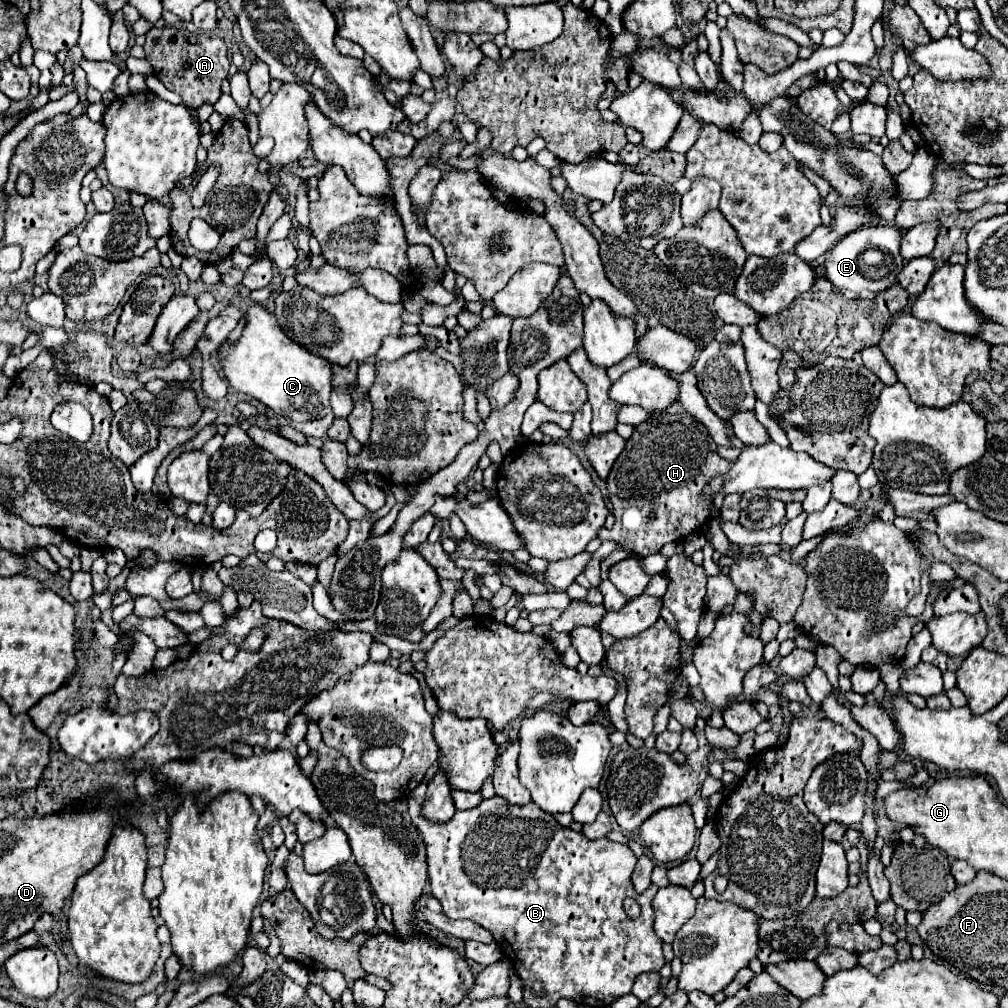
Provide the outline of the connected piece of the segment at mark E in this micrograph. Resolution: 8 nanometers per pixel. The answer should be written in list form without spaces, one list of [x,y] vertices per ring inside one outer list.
[[[866,227],[860,231],[850,233],[842,241],[838,241],[824,257],[826,265],[826,279],[846,297],[858,299],[864,293],[880,293],[894,285],[900,269],[902,269],[902,255],[900,255],[900,229],[896,227]]]

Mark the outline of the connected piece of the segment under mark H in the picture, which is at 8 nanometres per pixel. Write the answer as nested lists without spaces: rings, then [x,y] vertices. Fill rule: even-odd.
[[[666,411],[650,415],[644,423],[634,427],[632,437],[626,441],[624,451],[614,461],[612,471],[606,479],[608,499],[614,507],[616,523],[612,529],[600,529],[598,539],[600,541],[610,539],[610,541],[618,543],[622,549],[646,557],[646,555],[658,553],[666,543],[684,541],[690,533],[700,533],[706,527],[706,523],[710,521],[708,505],[704,505],[704,485],[708,485],[708,481],[712,477],[724,475],[730,467],[732,467],[732,461],[722,459],[718,455],[716,443],[712,441],[708,429],[700,421],[696,421],[692,415],[666,413]],[[626,503],[628,505],[632,503],[640,511],[640,515],[642,515],[640,525],[630,525],[630,519],[626,519]]]

